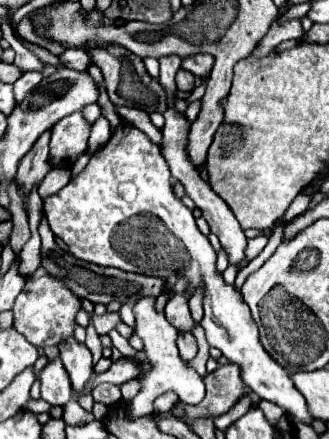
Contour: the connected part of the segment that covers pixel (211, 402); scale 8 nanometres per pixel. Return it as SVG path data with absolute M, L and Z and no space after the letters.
M226 363L216 371L204 377L206 397L200 405L184 405L182 401L174 403L174 409L180 409L188 421L216 417L226 413L244 393L250 393L240 377L240 369L234 363Z

